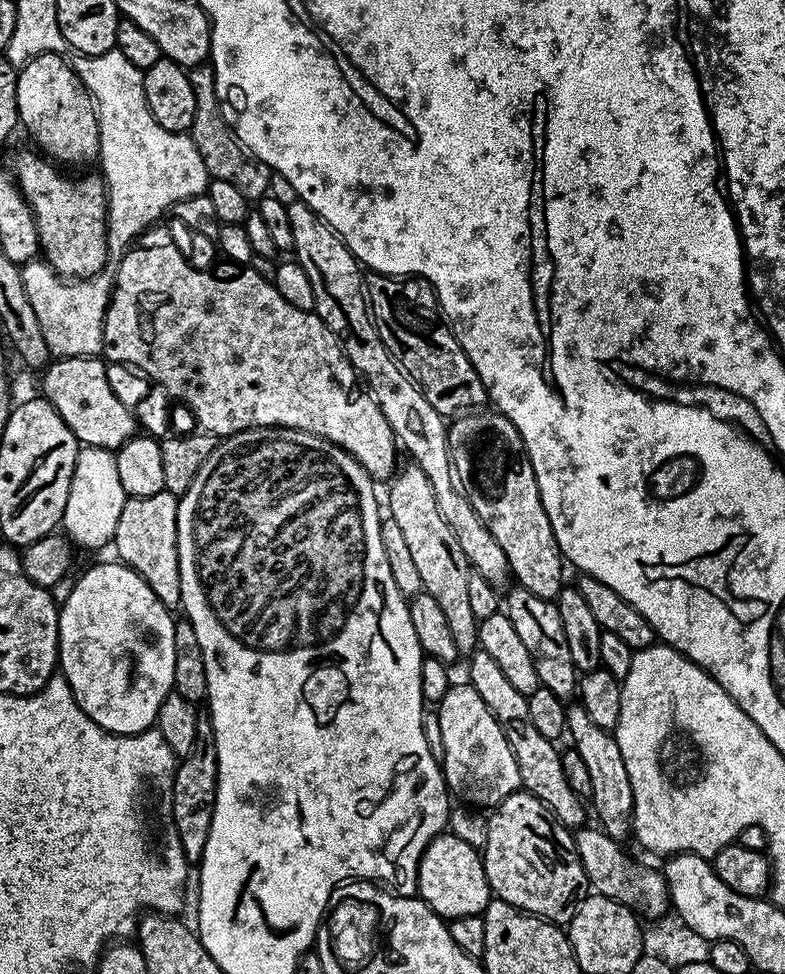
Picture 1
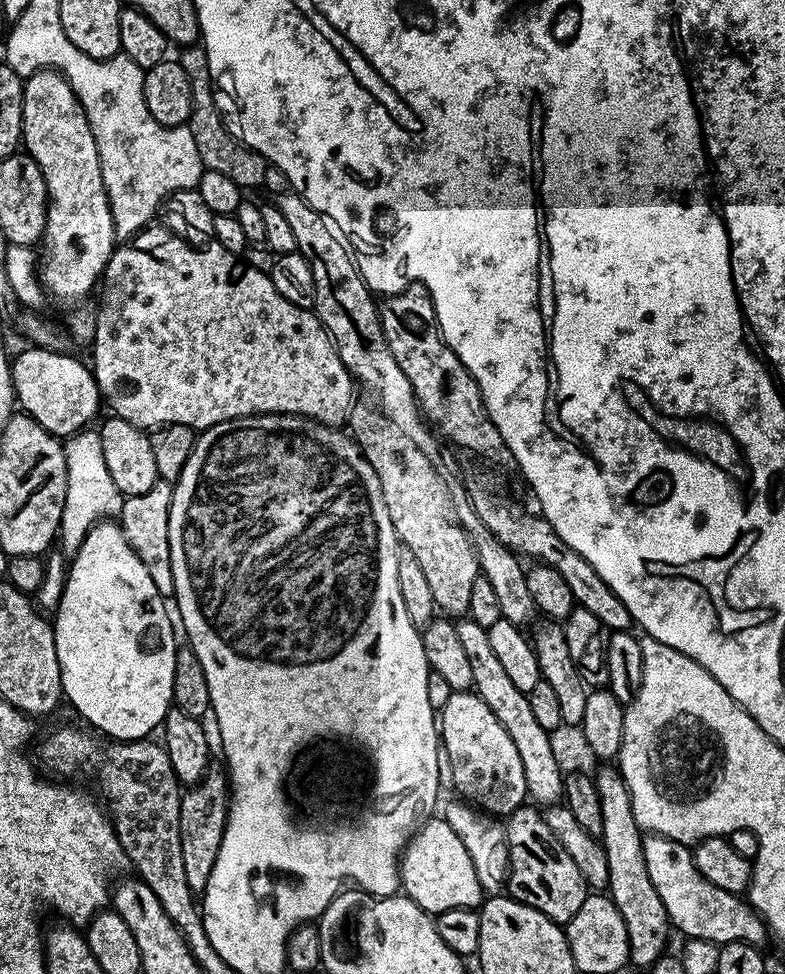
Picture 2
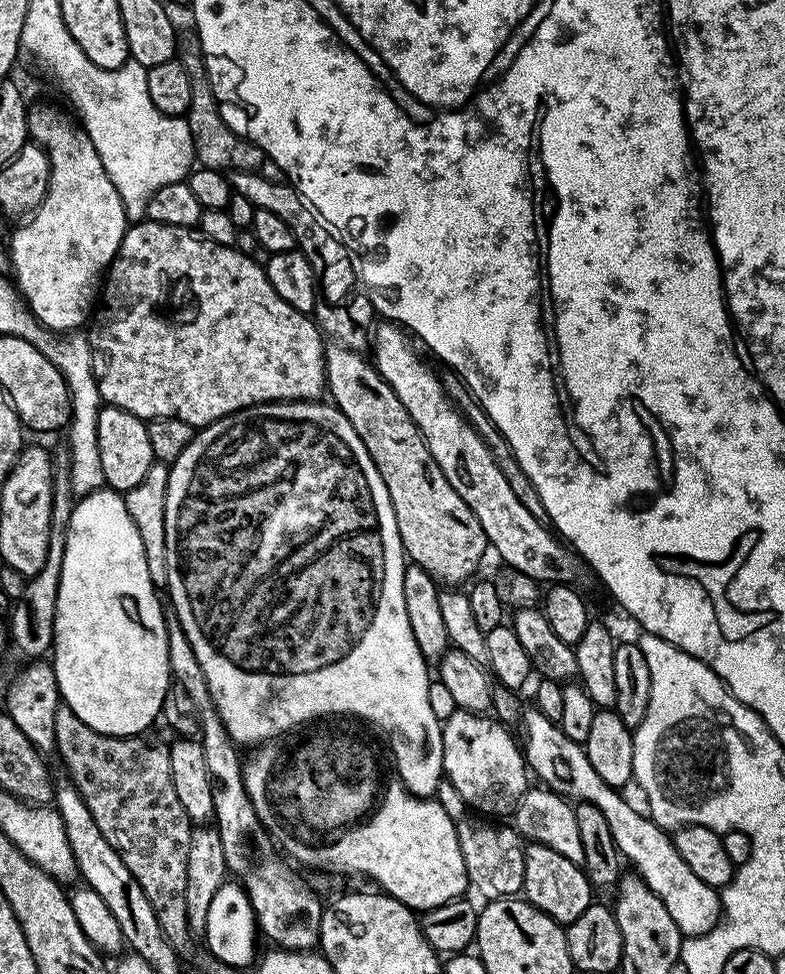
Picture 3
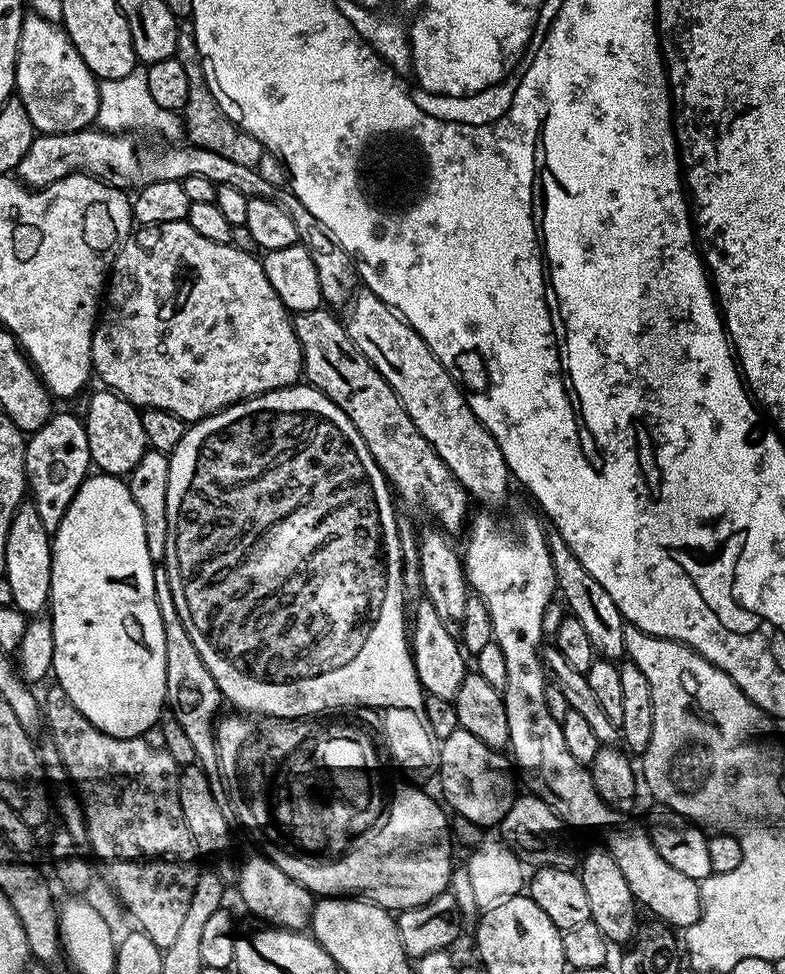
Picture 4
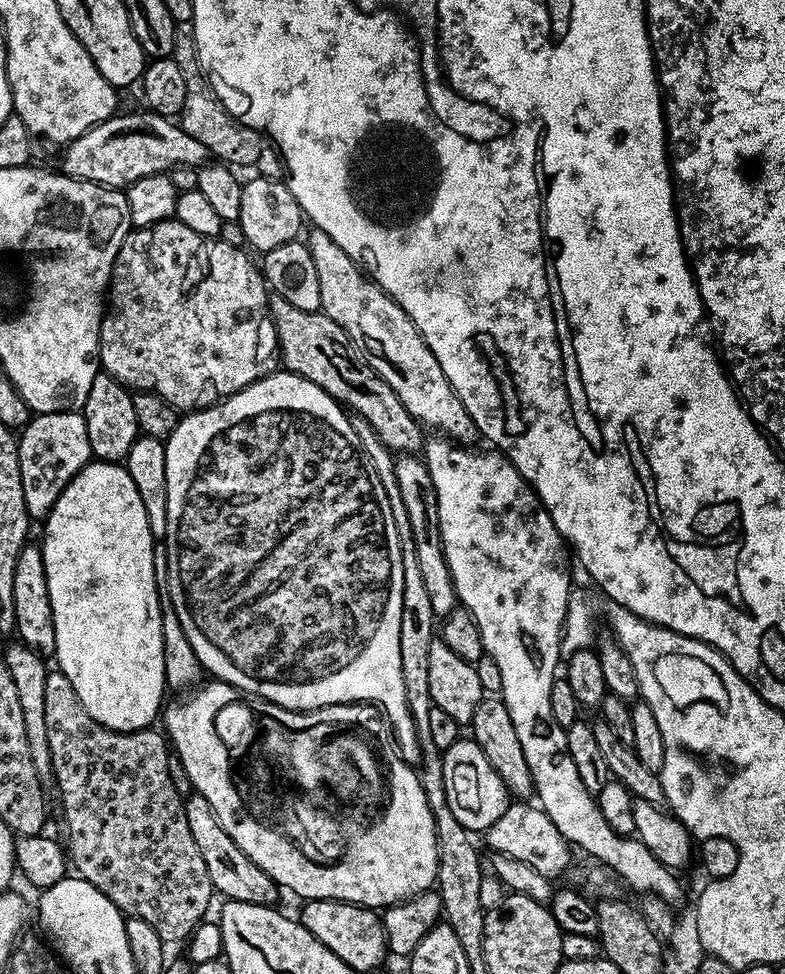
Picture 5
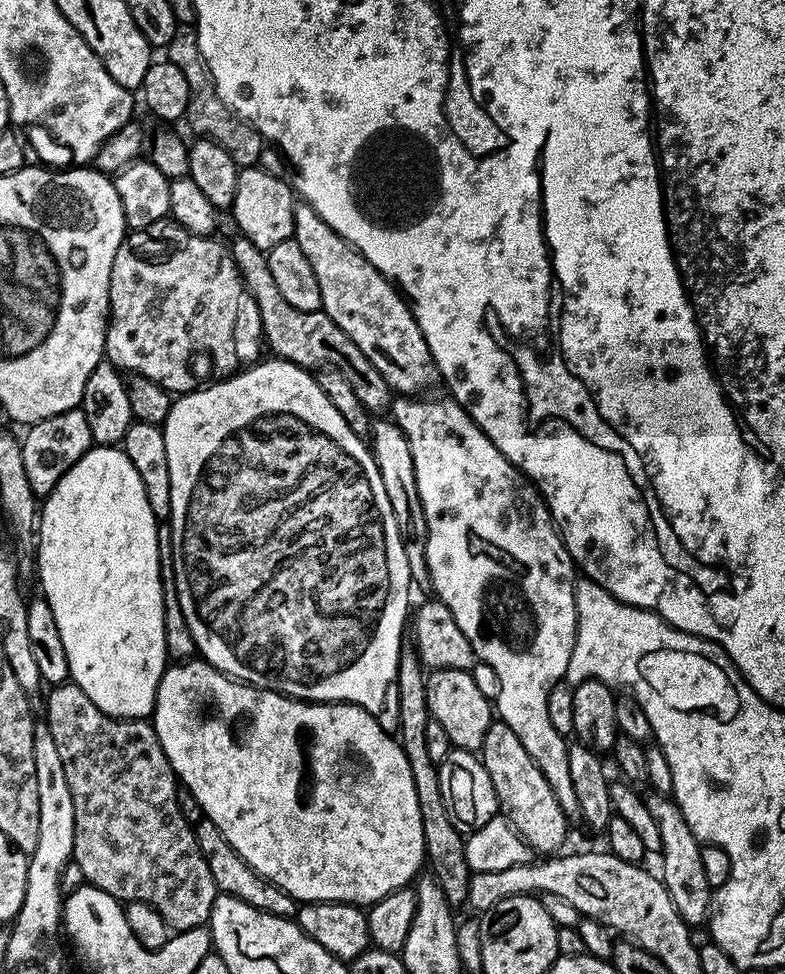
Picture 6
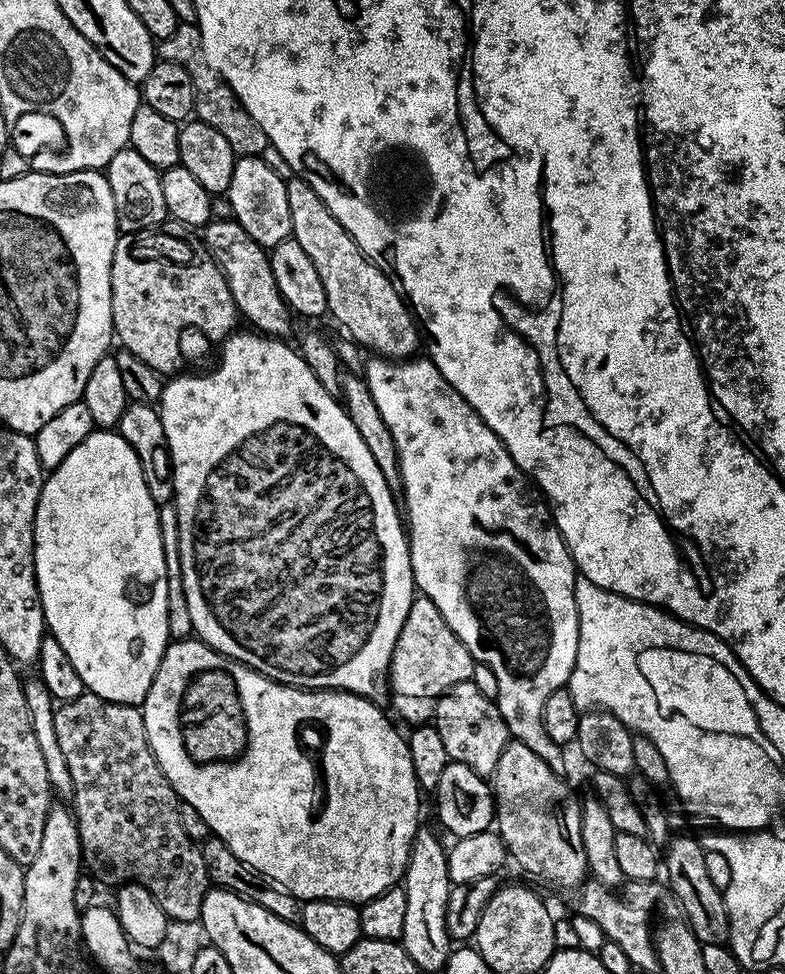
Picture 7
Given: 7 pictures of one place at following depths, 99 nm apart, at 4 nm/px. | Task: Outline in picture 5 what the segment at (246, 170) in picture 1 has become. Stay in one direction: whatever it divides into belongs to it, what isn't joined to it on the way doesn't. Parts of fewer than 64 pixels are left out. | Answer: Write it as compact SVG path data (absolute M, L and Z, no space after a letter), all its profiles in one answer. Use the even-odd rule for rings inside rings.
M191 20L176 25L176 41L171 59L178 62L182 75L186 77L186 102L178 117L180 128L186 130L186 134L192 135L198 142L202 142L202 146L206 146L209 157L236 170L254 167L264 156L265 137L250 126L234 119L212 91L212 85L208 83L208 77L200 66Z

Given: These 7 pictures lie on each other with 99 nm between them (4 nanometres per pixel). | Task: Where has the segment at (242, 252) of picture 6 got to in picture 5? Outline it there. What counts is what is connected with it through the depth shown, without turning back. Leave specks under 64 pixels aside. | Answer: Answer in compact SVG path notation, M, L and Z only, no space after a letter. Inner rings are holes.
M275 294L268 297L268 313L274 322L278 356L287 371L314 382L349 413L370 422L374 433L393 453L416 454L423 449L425 429L412 417L410 410L402 406L402 398L398 398L398 394L394 394L388 383L372 369L370 362L364 360L338 322L331 320L323 310L298 310L298 306L290 306L286 298Z

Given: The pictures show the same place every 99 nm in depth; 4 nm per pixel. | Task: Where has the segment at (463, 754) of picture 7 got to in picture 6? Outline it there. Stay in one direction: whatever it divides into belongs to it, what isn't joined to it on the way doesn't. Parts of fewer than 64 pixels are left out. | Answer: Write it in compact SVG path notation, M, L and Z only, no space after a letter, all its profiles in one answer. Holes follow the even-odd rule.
M438 668L427 673L426 702L428 714L442 725L450 737L453 749L462 752L479 753L486 730L490 730L494 719L493 701L478 690L471 671L457 668Z

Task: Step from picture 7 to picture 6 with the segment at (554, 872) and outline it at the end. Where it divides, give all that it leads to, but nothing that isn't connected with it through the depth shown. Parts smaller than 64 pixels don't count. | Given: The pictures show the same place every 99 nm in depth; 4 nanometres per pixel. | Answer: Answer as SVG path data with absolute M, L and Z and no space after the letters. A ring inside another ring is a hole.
M493 719L478 755L484 762L486 774L490 774L499 811L512 823L513 830L532 848L533 853L559 853L568 836L570 817L564 813L562 806L558 806L558 798L554 798L550 782L546 782L542 770L538 770L534 758L526 754L526 746L518 742L518 734L514 734L504 720Z

